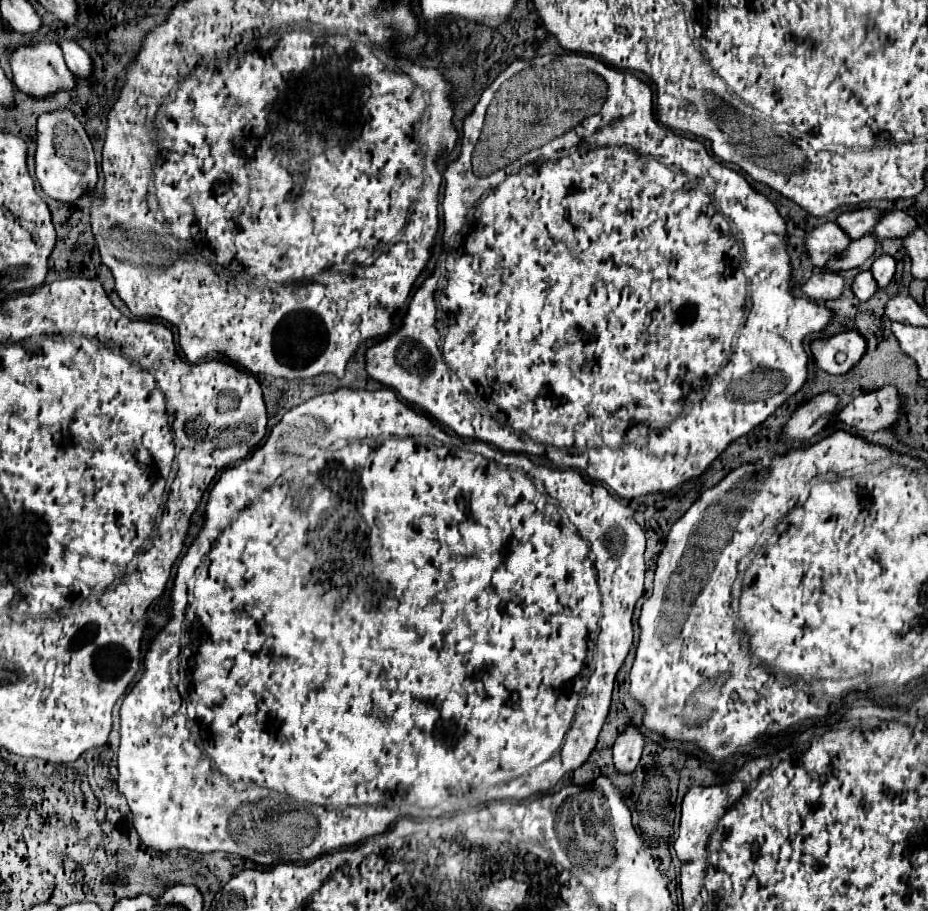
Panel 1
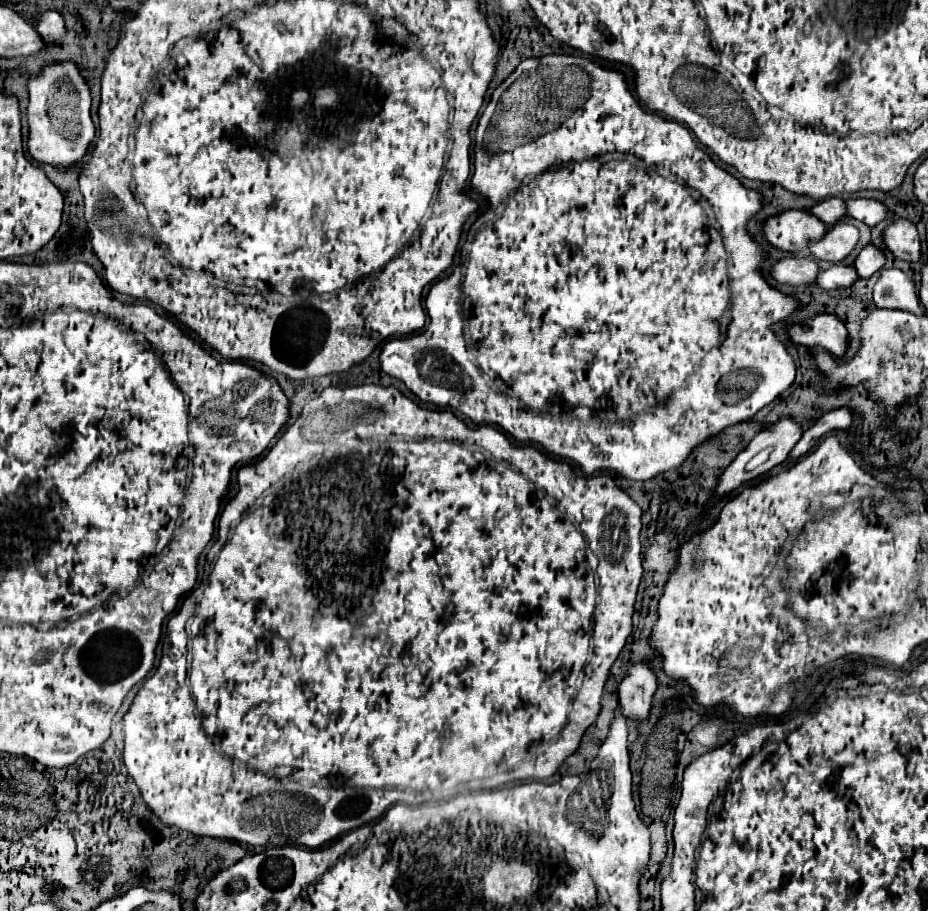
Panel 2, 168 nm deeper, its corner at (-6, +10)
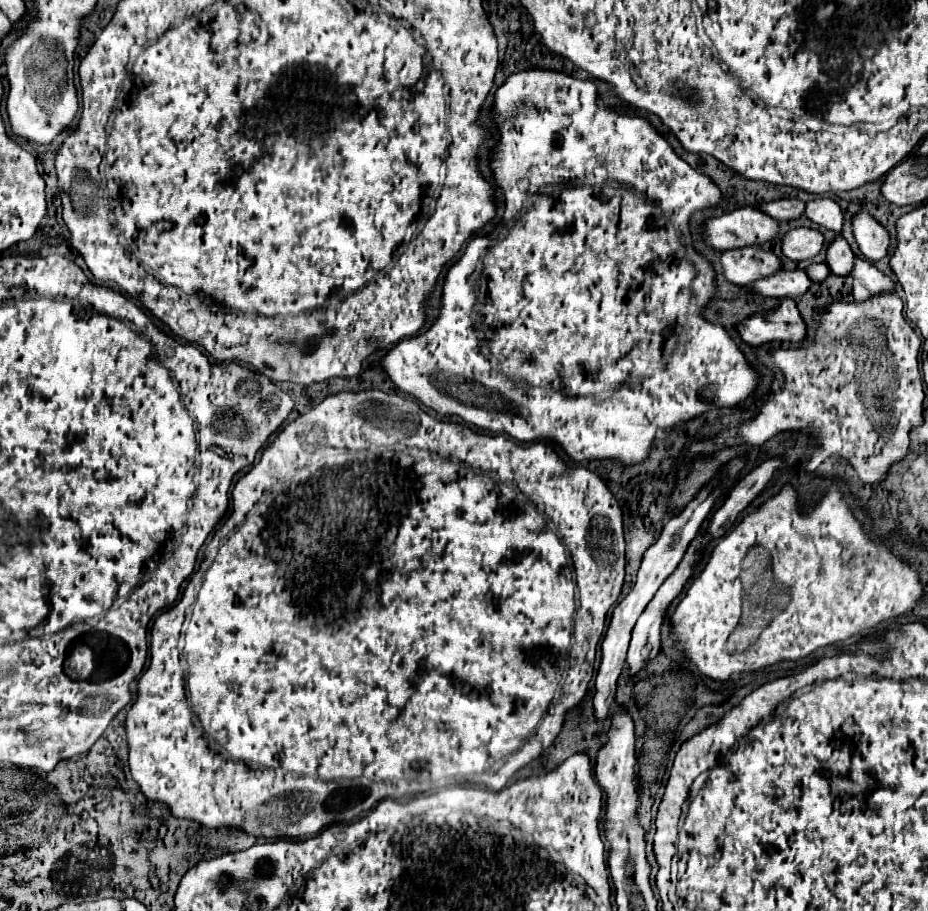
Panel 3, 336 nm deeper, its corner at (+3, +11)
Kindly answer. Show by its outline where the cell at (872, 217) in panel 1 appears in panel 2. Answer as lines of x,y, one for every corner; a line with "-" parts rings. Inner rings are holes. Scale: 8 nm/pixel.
827,198
811,208
807,208
805,212
813,214
815,218
819,218
825,224
835,224
839,218
843,218
843,200
841,198

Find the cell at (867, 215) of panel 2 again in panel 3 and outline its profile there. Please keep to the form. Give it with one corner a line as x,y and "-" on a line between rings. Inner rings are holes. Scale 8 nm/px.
814,199
806,203
806,217
824,229
840,233
844,227
844,209
834,199

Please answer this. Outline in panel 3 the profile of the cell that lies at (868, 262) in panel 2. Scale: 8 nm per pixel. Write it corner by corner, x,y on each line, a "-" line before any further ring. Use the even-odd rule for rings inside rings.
836,237
828,247
828,265
832,273
836,275
850,275
850,269
854,269
856,255
852,247
846,243
844,237

